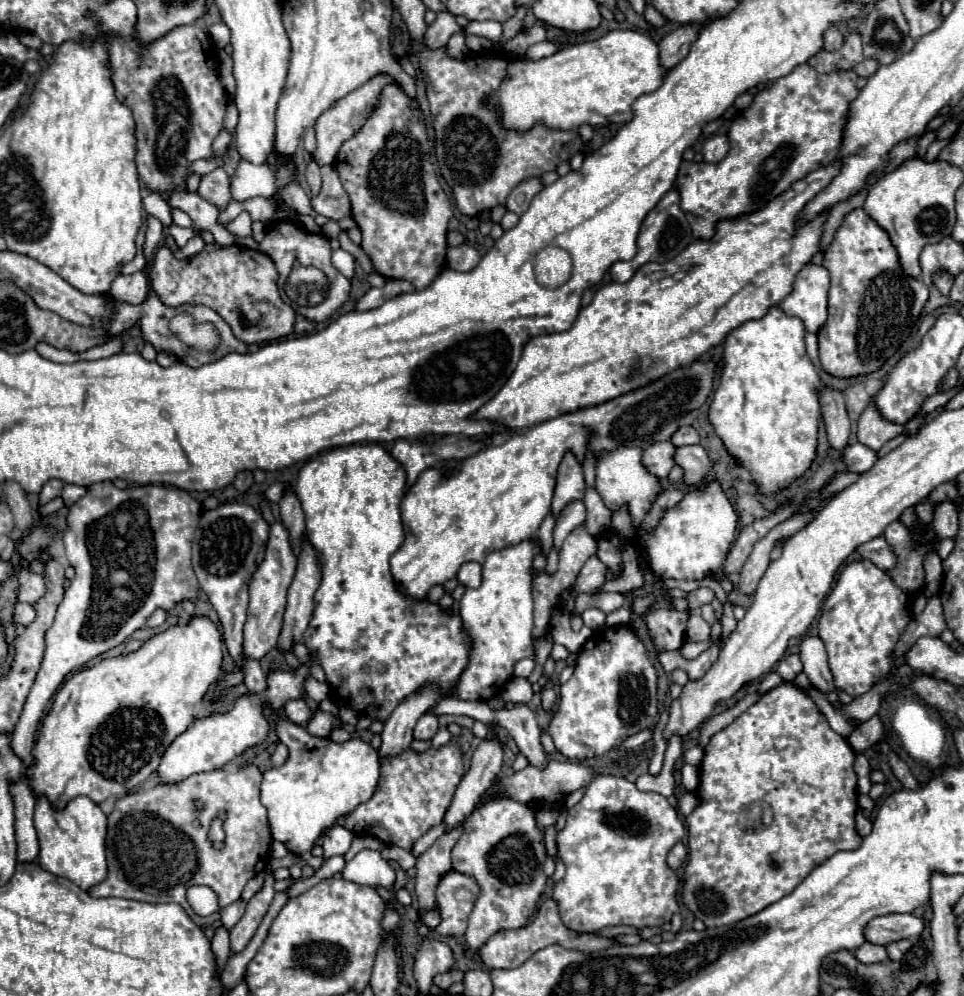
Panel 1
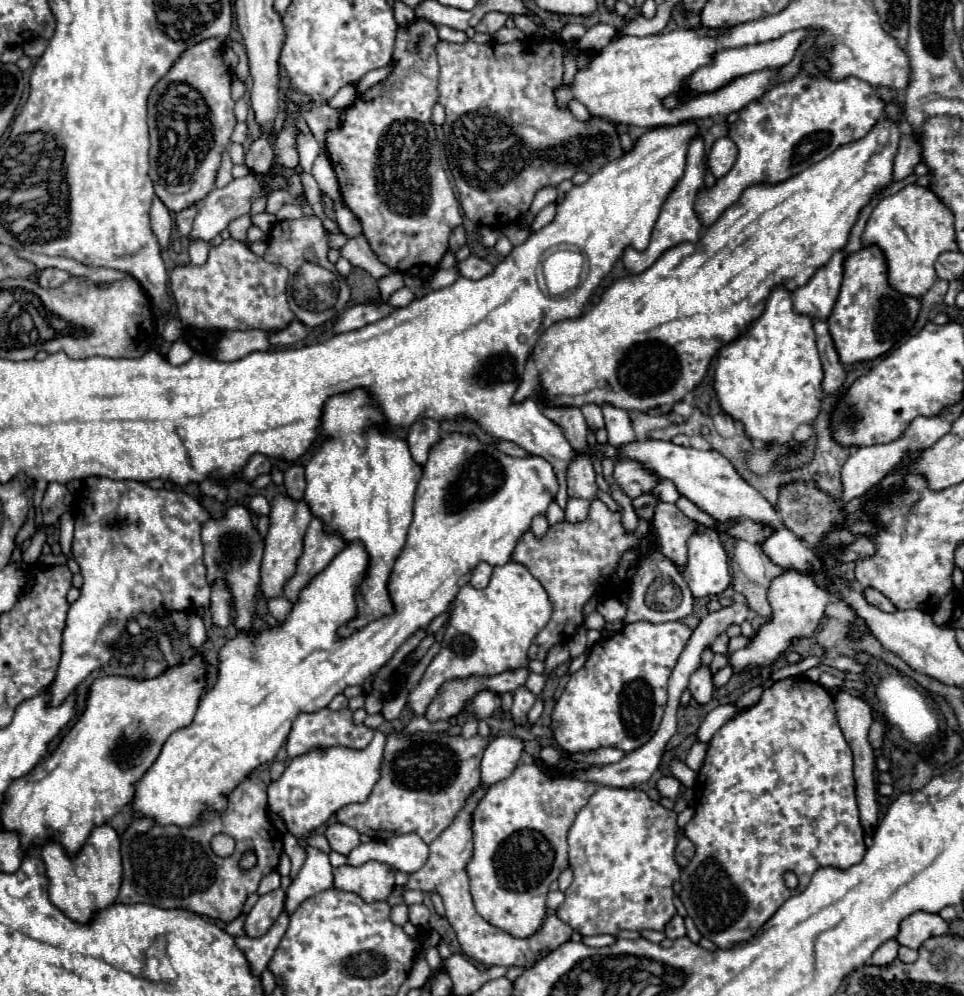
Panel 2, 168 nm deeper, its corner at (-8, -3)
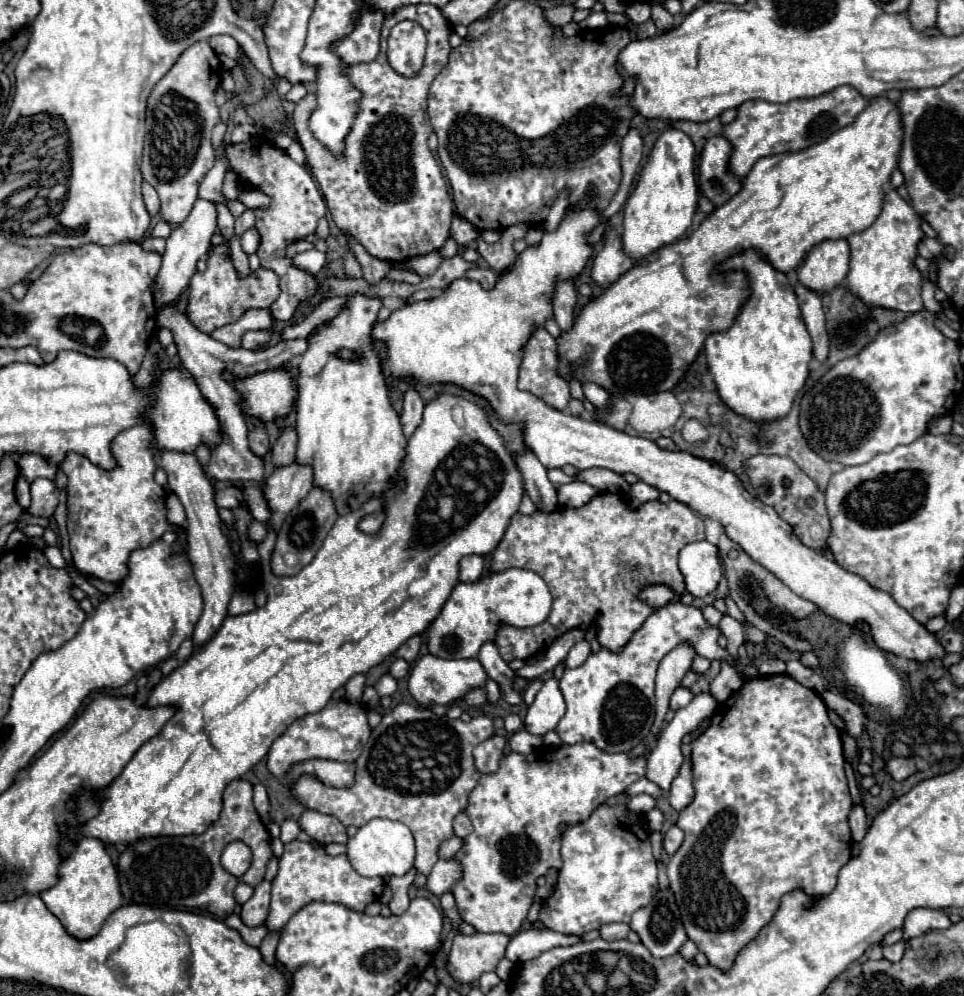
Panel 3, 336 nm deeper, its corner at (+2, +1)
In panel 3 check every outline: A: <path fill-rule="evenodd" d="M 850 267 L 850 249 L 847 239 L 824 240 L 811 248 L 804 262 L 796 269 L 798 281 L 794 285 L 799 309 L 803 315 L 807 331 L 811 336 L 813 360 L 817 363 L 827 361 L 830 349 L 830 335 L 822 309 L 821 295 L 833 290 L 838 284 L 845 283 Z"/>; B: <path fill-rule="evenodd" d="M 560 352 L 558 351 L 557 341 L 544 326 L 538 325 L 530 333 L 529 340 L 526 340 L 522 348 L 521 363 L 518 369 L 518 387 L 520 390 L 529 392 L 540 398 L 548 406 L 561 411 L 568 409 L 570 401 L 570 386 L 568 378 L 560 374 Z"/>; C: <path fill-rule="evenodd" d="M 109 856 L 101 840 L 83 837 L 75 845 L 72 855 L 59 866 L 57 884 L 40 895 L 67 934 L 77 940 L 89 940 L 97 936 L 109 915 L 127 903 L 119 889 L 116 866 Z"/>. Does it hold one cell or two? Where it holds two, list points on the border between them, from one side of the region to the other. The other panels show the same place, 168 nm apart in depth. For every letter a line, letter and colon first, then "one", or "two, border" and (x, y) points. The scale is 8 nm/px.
A: two, border (798, 281), (806, 284), (820, 295)
B: one
C: one

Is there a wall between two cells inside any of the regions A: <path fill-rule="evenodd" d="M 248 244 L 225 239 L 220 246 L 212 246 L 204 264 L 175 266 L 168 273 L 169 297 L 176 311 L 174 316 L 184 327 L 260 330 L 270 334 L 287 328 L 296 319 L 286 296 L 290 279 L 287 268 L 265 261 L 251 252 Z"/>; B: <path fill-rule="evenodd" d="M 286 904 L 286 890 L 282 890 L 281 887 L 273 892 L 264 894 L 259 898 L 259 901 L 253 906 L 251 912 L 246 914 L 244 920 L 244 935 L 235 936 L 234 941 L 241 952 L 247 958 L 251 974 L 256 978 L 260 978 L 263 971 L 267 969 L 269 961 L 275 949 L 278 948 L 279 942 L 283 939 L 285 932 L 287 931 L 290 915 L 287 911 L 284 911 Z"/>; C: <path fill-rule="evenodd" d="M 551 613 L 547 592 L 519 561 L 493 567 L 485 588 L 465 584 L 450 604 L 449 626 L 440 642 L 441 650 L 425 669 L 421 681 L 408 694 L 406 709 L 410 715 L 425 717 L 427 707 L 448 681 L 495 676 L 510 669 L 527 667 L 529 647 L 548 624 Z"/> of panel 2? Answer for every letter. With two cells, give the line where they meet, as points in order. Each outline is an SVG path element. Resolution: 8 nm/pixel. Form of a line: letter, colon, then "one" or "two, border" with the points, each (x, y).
A: one
B: two, border (283, 910), (264, 934), (258, 937), (244, 935)
C: one

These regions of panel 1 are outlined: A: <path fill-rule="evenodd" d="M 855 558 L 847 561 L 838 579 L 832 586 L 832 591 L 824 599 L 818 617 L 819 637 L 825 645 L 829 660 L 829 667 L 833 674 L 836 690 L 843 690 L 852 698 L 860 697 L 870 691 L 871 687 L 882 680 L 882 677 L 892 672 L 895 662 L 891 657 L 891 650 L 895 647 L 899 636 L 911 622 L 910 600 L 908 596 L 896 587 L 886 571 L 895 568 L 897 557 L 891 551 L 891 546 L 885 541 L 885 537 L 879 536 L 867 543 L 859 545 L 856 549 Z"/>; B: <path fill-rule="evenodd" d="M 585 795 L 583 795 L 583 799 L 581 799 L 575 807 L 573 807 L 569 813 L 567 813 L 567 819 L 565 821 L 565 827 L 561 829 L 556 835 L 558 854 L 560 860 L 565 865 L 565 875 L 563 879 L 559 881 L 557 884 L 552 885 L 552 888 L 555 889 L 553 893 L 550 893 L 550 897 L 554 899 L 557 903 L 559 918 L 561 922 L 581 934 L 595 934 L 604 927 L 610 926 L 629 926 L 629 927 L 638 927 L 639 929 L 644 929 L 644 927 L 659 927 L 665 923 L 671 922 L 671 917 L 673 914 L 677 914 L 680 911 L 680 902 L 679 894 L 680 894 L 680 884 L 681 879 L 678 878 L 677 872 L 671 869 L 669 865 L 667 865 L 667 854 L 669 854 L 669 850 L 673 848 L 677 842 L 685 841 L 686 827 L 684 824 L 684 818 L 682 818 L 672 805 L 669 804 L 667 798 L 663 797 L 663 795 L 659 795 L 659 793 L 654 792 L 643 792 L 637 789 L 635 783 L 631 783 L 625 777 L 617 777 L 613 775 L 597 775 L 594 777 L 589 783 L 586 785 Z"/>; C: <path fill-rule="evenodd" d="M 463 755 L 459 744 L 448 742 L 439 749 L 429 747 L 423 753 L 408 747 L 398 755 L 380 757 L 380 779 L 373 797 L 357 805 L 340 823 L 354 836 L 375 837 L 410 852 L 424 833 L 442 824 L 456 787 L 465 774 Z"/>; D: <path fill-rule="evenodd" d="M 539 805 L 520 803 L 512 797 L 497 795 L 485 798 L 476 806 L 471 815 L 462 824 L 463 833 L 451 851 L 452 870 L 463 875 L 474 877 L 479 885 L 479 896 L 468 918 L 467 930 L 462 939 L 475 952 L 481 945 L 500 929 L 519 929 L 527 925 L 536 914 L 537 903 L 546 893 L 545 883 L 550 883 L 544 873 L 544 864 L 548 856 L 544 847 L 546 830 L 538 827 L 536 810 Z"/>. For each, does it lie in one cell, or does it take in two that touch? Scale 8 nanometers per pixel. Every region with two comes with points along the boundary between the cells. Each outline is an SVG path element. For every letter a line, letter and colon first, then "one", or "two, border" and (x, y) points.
A: two, border (858, 558), (870, 560), (885, 572)
B: one
C: one
D: one

